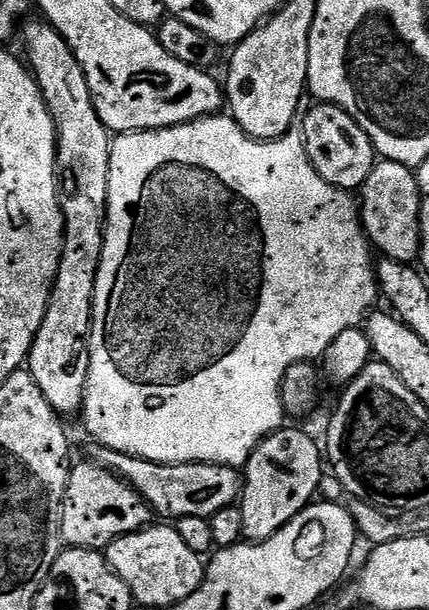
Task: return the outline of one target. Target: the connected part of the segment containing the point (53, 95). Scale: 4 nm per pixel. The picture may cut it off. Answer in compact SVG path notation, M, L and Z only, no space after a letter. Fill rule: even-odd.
M45 20L37 21L27 21L21 27L20 38L22 34L22 46L26 49L25 61L38 81L42 94L46 97L50 114L58 128L58 176L62 210L66 213L66 236L60 268L50 293L50 303L44 320L40 324L40 332L36 332L36 340L30 349L28 369L36 380L36 384L40 384L40 392L44 392L48 404L52 404L52 408L59 416L67 416L66 414L74 414L77 410L79 413L86 401L86 381L90 367L90 324L94 317L94 289L106 239L106 205L108 204L112 134L106 129L96 112L92 92L88 88L88 76L84 76L84 68L80 60L76 60L72 48L64 40L64 36L60 36L60 32L52 23Z

